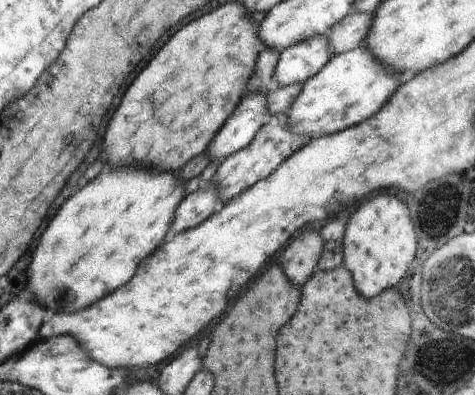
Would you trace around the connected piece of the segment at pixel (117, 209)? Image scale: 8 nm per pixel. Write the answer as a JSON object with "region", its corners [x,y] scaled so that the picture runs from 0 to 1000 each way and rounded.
{"region":[[[223,423],[131,514],[88,590],[59,681],[53,744],[101,795],[156,792],[257,727],[295,661],[341,620],[387,489],[392,463],[375,435]]]}

